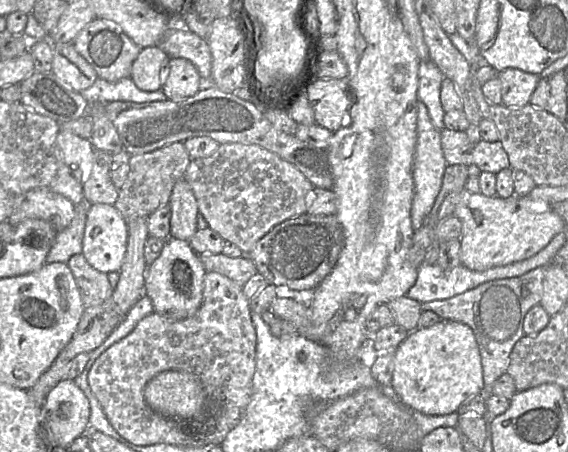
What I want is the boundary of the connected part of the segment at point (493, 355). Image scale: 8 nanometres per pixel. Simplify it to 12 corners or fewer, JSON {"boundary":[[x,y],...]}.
{"boundary":[[545,267],[483,283],[422,311],[472,329],[486,407],[507,372]]}

